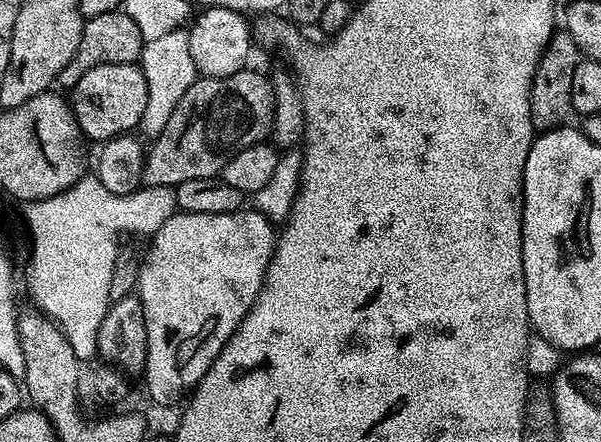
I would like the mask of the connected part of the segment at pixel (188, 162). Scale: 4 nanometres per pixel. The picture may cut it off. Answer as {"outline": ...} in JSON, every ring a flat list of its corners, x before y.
{"outline":[[243,70,236,74,228,74,228,78,195,79,192,86,180,98,176,110,172,110,172,118,168,118,168,126,156,137,152,146,149,145,145,153,142,184,147,188,161,188,163,186,177,186,188,182,188,178,212,178,219,175,224,165,232,157,240,154,253,144,263,143,271,135,276,123,274,111,274,86,269,75,262,72]]}

